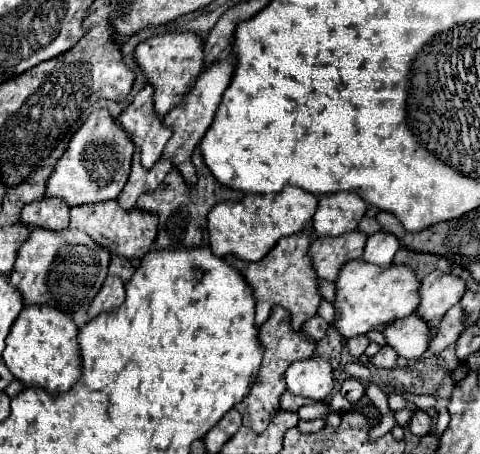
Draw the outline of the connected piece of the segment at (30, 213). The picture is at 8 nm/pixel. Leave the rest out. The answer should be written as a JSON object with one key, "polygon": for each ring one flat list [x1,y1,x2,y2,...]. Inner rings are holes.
{"polygon":[[41,199,23,207,21,223,49,231,63,231,69,225,69,205,61,199]]}

